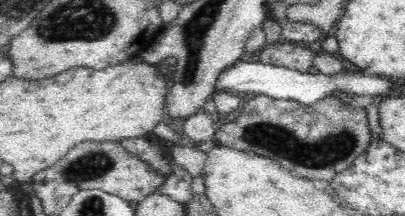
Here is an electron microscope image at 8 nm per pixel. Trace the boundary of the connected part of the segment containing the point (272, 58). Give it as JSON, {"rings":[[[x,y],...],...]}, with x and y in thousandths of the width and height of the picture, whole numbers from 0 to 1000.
{"rings":[[[694,190],[649,213],[637,241],[640,282],[756,338],[775,301],[770,222],[741,218],[716,190]]]}

